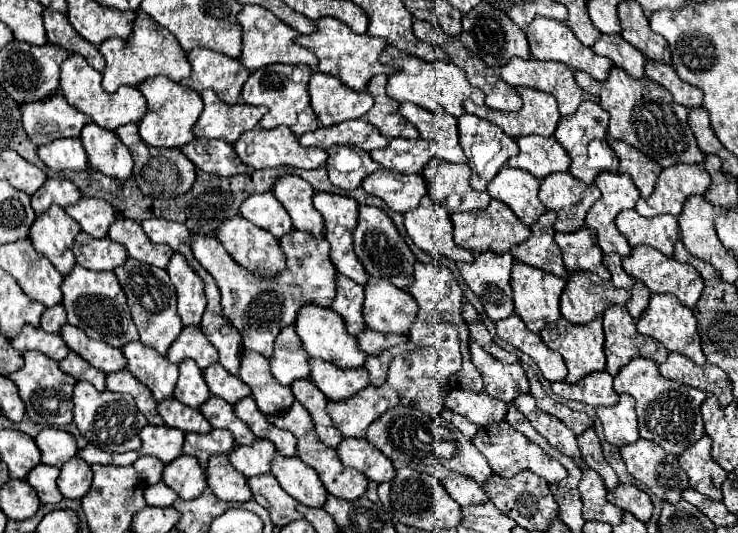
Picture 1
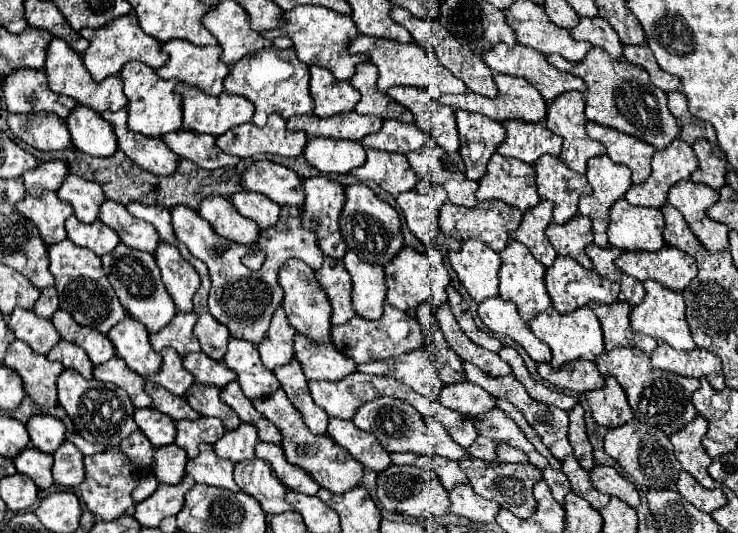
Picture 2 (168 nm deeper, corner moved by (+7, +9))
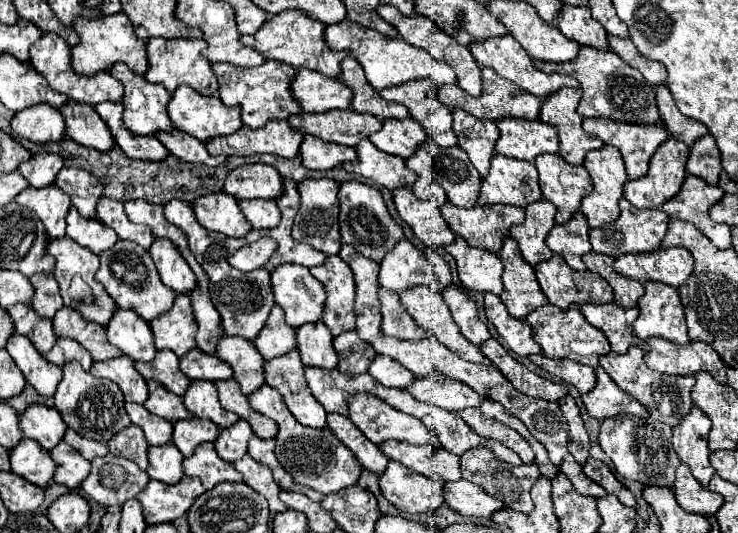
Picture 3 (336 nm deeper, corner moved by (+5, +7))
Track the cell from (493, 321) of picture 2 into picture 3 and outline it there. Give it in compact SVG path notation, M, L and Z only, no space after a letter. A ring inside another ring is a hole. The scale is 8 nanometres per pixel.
M484 294L484 312L514 354L530 356L542 352L540 346L534 342L534 332L530 324L526 320L512 318L498 296Z

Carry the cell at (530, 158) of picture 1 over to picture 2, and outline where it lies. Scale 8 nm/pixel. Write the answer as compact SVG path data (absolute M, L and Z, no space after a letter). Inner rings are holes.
M504 122L506 140L498 146L498 154L506 158L516 158L526 164L534 164L540 156L560 156L562 140L550 132L544 124L526 122Z

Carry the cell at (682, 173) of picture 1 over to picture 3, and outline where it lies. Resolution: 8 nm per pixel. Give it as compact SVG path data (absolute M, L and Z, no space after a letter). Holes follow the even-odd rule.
M668 138L654 152L654 156L650 160L648 174L638 180L628 180L624 184L624 198L636 208L660 208L662 202L674 198L674 194L678 194L678 190L686 178L686 170L684 170L686 158L688 158L688 146L676 138Z

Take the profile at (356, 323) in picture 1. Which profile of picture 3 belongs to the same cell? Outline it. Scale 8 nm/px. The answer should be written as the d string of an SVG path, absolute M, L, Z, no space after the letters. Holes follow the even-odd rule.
M326 256L324 264L310 268L310 272L326 288L322 322L334 336L354 330L354 278L350 266L338 256Z

